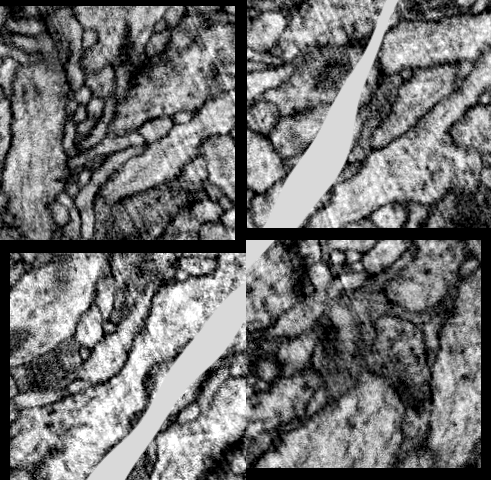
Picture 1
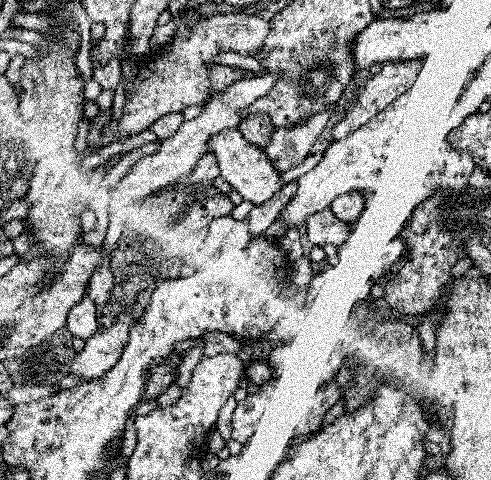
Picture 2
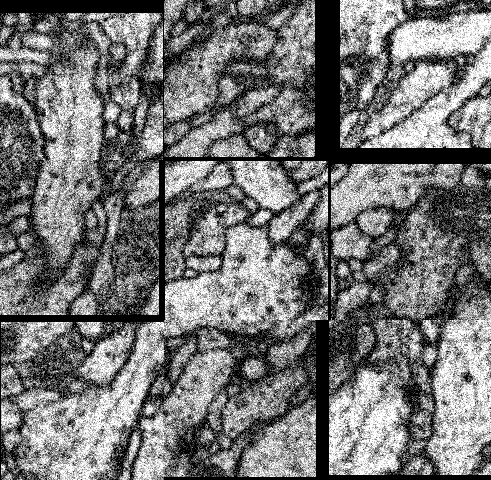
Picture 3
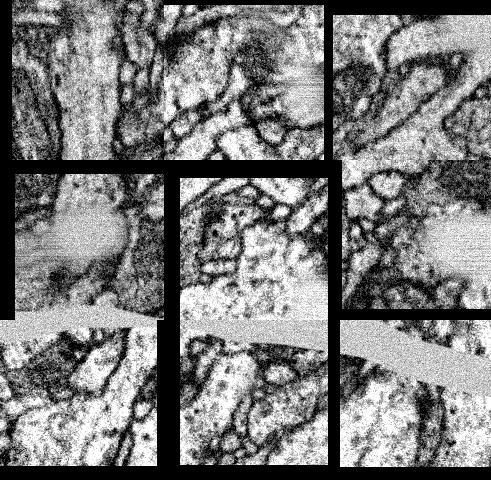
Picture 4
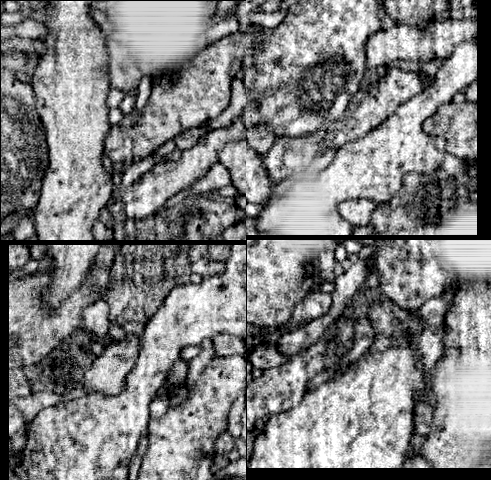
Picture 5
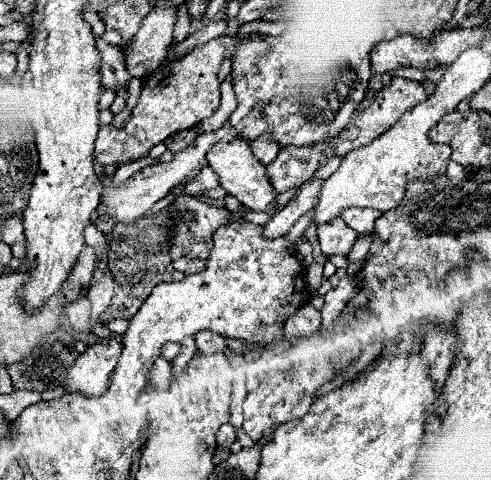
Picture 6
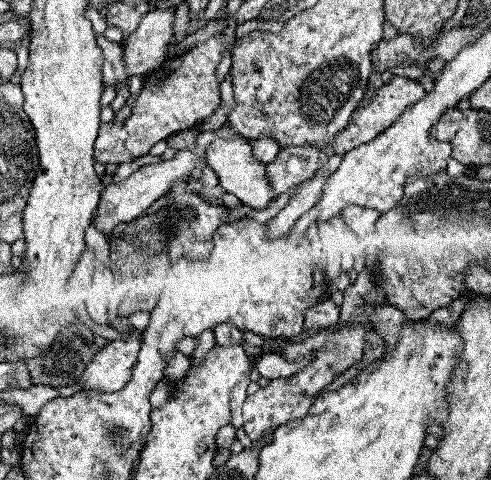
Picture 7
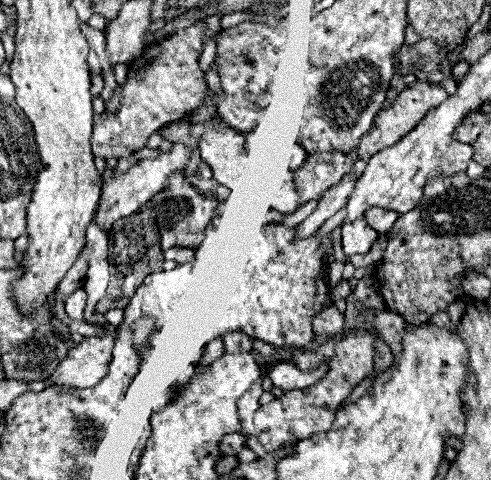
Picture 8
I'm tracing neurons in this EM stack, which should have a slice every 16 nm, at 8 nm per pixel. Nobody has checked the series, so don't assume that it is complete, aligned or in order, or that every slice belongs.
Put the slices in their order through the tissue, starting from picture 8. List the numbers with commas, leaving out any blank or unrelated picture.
8, 7, 6, 5, 4, 3, 2, 1

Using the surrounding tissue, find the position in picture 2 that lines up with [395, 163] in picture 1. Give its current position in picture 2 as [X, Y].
[353, 152]

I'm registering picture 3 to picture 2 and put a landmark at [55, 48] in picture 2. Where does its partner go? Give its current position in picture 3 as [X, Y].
[70, 69]

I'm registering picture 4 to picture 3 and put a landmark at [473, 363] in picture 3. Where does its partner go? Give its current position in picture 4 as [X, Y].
[486, 335]

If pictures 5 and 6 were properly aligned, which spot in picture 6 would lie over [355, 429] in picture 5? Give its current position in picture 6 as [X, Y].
[364, 438]

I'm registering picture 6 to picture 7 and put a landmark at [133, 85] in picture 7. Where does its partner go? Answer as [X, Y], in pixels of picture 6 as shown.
[132, 86]

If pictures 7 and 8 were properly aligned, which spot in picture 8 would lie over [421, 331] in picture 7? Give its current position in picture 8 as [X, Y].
[424, 337]

